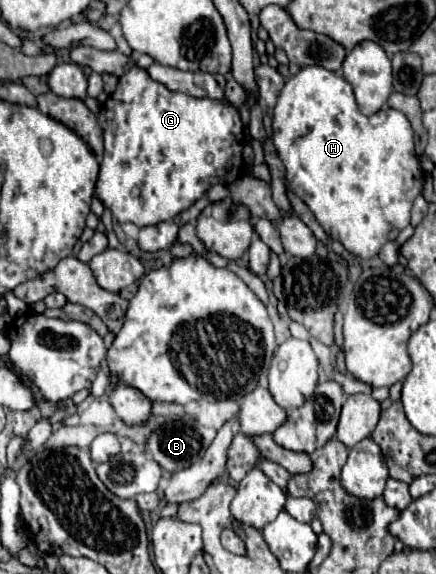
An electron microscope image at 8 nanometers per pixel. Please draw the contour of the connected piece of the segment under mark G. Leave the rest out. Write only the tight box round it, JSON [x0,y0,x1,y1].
[96,67,242,227]

